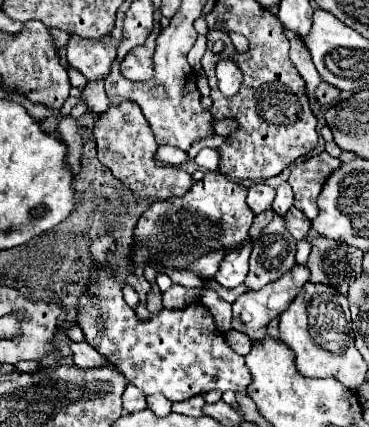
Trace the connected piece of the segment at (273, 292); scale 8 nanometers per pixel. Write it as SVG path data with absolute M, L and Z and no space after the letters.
M296 264L290 272L286 272L280 280L266 284L260 290L254 292L244 292L234 304L232 304L232 328L246 334L252 342L262 342L266 336L266 326L270 324L270 320L274 320L280 312L284 312L284 308L288 308L288 304L292 302L292 298L296 298L296 292L300 292L300 288L304 286L304 282L308 280L310 272L306 266Z

